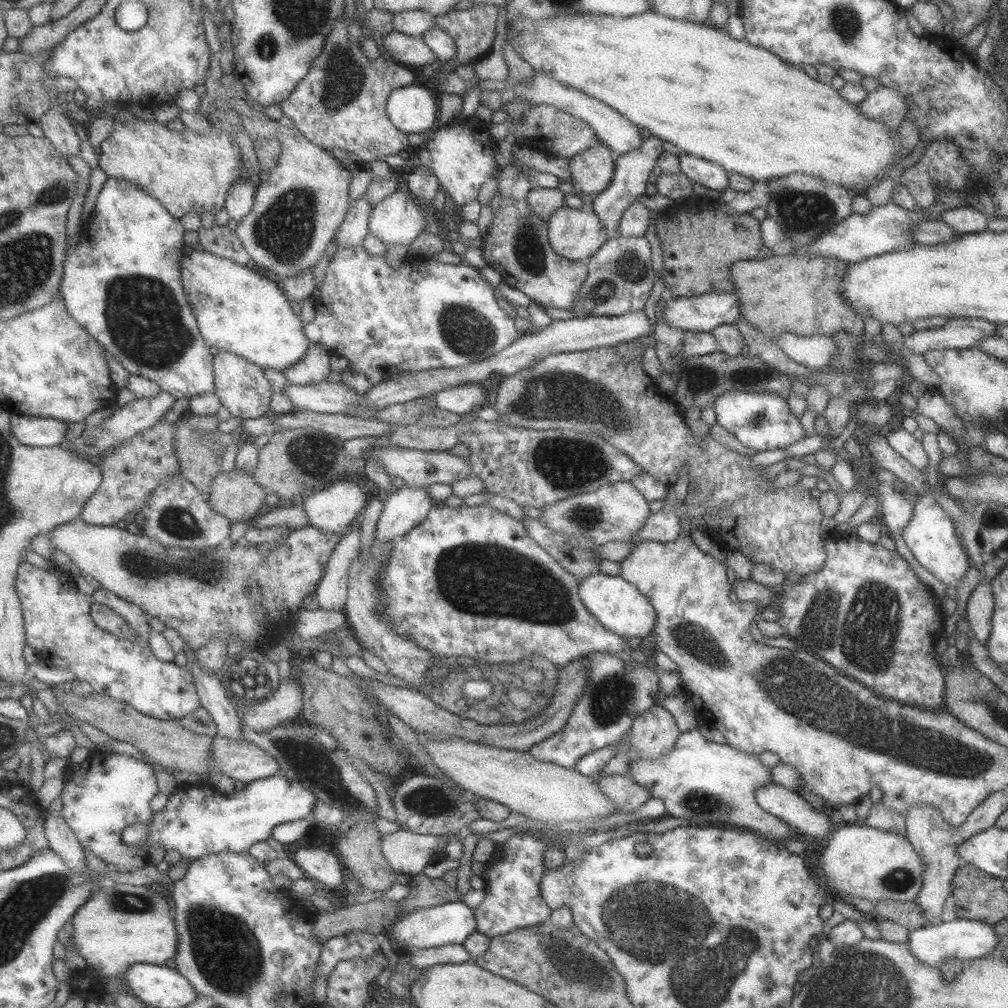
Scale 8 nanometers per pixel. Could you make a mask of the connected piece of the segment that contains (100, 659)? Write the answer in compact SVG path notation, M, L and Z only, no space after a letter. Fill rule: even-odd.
M24 560L18 570L16 589L24 604L24 619L26 622L27 645L37 653L38 659L43 660L48 666L61 666L68 668L75 674L75 678L85 680L91 684L98 693L112 696L119 701L134 706L139 712L161 720L181 720L186 714L201 708L200 694L196 685L195 675L190 668L178 666L174 662L159 660L152 651L150 636L152 633L151 618L146 612L133 602L119 598L118 594L110 590L99 588L91 595L79 592L77 581L70 573L60 573L51 569L42 569L33 563ZM93 604L105 604L123 617L135 630L135 639L123 639L103 630L91 618Z

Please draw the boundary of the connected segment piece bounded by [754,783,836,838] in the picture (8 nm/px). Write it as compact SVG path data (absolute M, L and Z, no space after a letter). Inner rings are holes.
M769 783L759 787L754 795L759 808L807 836L827 838L836 827L827 814L817 812L800 794L783 786Z

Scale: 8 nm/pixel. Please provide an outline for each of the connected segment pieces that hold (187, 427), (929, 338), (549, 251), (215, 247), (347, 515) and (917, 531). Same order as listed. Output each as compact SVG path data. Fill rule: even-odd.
M185 414L176 422L176 455L181 462L182 474L207 498L213 479L222 471L219 458L209 445L203 444L202 436L216 432L217 428L217 416Z
M959 317L948 319L939 328L913 332L903 337L904 345L911 352L922 355L927 350L957 348L969 349L979 345L983 337L997 336L997 328L984 318Z
M497 199L492 226L481 244L481 250L487 265L500 274L502 281L522 291L536 305L571 311L580 299L579 293L589 277L589 268L586 261L574 261L556 253L549 238L548 222L549 219L541 218L532 211L527 199Z
M213 224L209 228L201 227L199 242L205 250L241 265L246 265L252 259L244 243L241 242L237 230L231 230L227 225Z
M346 478L329 488L309 495L303 501L302 507L311 525L324 530L327 534L341 534L346 532L358 517L361 517L368 502L367 494L357 484Z
M935 491L929 492L913 503L913 514L907 526L901 530L901 536L915 560L931 573L933 578L951 588L956 588L971 564L958 539L953 521L934 496Z

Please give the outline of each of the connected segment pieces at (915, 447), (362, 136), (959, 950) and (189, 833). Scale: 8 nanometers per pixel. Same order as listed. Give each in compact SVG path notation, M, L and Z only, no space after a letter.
M899 428L895 431L885 430L882 431L886 438L887 444L899 454L905 457L915 468L925 470L928 464L926 452L923 450L922 444L917 441L911 433Z
M345 14L340 18L336 28L329 35L324 52L316 58L312 70L290 94L290 97L281 103L281 107L283 114L292 119L293 124L311 142L325 147L328 151L340 148L355 154L363 162L373 163L374 160L383 161L391 154L399 154L401 150L407 152L407 148L411 148L407 133L401 132L389 118L388 100L395 89L413 85L417 78L409 68L405 68L405 65L384 53L381 53L375 60L371 60L363 54L361 40L367 36L363 19L354 16L351 19L352 23L349 23L349 21L345 21Z
M956 918L949 922L927 923L921 928L911 929L906 943L909 952L917 959L917 962L925 966L938 967L949 958L971 961L986 956L1000 940L1001 938L996 937L993 932L993 925L986 924L982 920Z
M277 774L275 776L247 783L244 789L235 789L233 794L224 794L217 789L209 788L189 788L189 790L176 791L170 797L167 806L161 812L155 813L155 818L151 824L135 824L129 826L122 835L122 840L128 846L153 846L162 844L165 852L175 850L182 854L183 858L199 859L210 854L220 852L249 853L250 848L256 842L263 842L272 837L272 831L285 822L295 822L303 820L307 816L313 815L317 804L317 795L311 790L304 788L299 782L291 783L287 777Z

